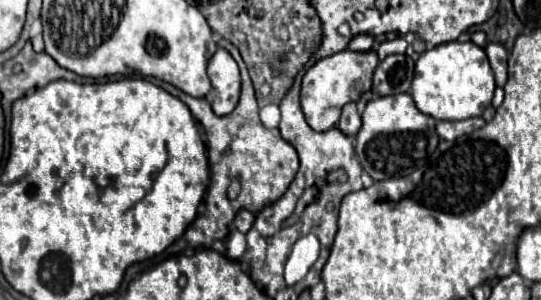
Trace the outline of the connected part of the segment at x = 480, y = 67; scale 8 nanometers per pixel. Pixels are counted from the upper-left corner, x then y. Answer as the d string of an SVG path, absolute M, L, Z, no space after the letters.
M450 41L420 55L410 95L416 107L434 119L468 119L482 115L492 101L494 87L494 73L484 49L472 41Z

